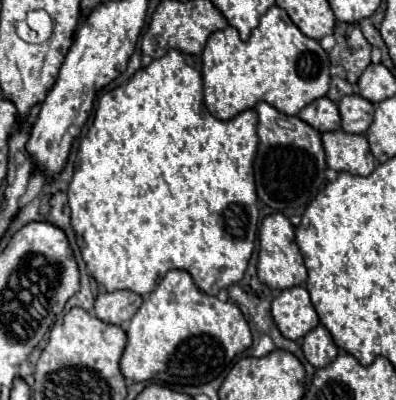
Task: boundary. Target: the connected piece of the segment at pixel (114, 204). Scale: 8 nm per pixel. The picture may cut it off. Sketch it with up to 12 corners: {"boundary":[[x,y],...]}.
{"boundary":[[169,51],[99,97],[67,191],[105,291],[239,283],[257,113]]}

